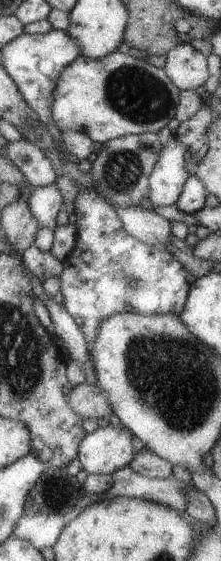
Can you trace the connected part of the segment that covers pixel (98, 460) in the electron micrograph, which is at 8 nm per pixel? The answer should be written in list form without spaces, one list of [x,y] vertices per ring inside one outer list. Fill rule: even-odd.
[[[124,426],[98,427],[79,442],[78,460],[89,474],[111,475],[129,466],[137,453],[134,436]]]

